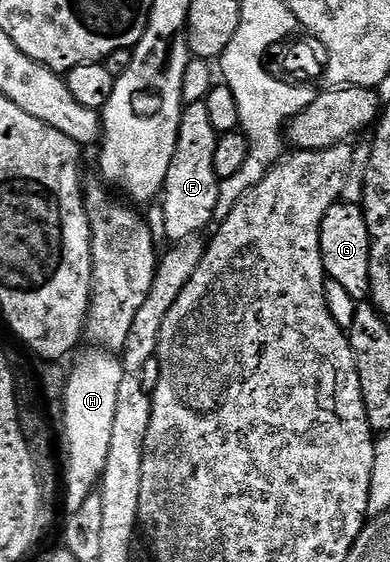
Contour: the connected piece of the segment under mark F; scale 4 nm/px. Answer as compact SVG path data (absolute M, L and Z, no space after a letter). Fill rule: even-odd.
M191 103L182 110L175 157L171 157L171 169L167 169L163 198L160 200L161 215L165 218L165 235L173 243L200 236L201 230L214 222L215 205L221 192L215 173L215 145L218 138L219 133L215 125L211 125L205 103Z

